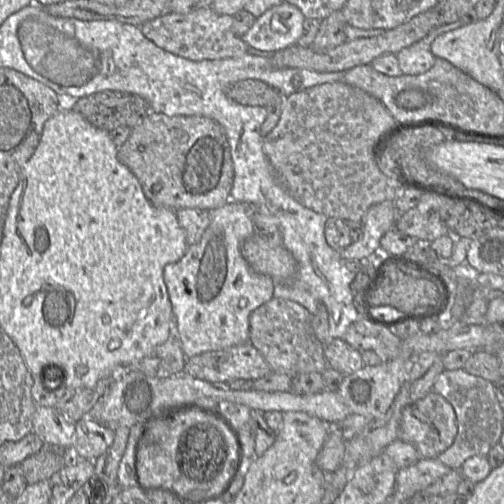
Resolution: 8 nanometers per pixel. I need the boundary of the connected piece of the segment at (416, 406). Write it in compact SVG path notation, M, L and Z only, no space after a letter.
M432 390L403 409L398 439L413 445L420 458L432 459L437 458L453 444L457 431L457 419L452 405Z

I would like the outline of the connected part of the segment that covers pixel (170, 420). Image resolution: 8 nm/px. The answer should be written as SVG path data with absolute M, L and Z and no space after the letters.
M192 407L171 414L154 418L145 424L142 438L136 449L136 475L137 482L141 486L156 486L158 489L166 489L172 492L172 487L182 474L177 460L178 444L181 435L191 426L197 423L213 424L223 435L228 446L228 455L233 452L233 442L237 447L230 425L216 413Z

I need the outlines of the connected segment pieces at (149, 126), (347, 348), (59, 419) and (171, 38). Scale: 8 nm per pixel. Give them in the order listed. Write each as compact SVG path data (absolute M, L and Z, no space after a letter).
M150 112L131 129L117 158L136 176L146 199L155 207L212 211L230 200L234 181L230 147L222 126L210 118Z
M341 338L332 339L326 345L324 356L328 367L337 370L344 376L350 375L364 367L361 353Z
M36 406L32 432L44 440L46 447L71 449L75 424L67 421L55 407Z
M204 7L187 14L169 12L143 23L143 35L156 46L192 61L237 58L248 54L249 46L232 31L233 17L217 14L211 7Z

